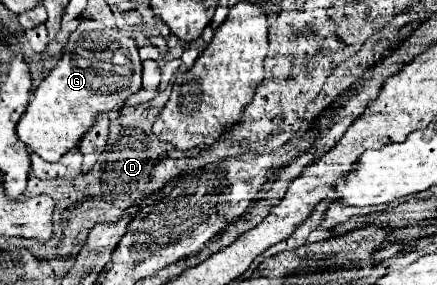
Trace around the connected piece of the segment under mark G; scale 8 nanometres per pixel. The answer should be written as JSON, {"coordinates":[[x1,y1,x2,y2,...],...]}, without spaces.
{"coordinates":[[94,19,90,21,90,31,76,29,72,33,56,67,32,91,32,99,16,125,16,135,30,151,54,163,78,145,98,113,122,109,124,101,140,89,140,75,142,61,134,39]]}

